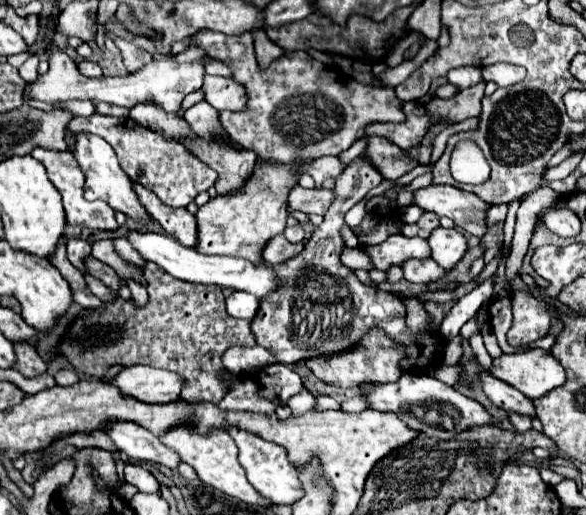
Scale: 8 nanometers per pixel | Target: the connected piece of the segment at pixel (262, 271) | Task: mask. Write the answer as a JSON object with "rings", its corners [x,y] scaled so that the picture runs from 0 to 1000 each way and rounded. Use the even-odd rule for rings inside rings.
{"rings":[[[222,447],[222,450],[215,450],[215,462],[239,489],[239,497],[246,505],[270,513],[273,520],[280,520],[283,528],[290,528],[290,536],[297,536],[304,544],[334,548],[334,551],[372,551],[379,559],[396,559],[396,563],[420,563],[420,567],[430,567],[437,579],[447,579],[461,563],[471,559],[471,536],[464,528],[464,517],[457,517],[457,513],[433,517],[413,501],[352,497],[352,493],[331,489],[331,482],[311,478],[304,466],[297,466],[297,458],[287,458],[276,450]]]}

